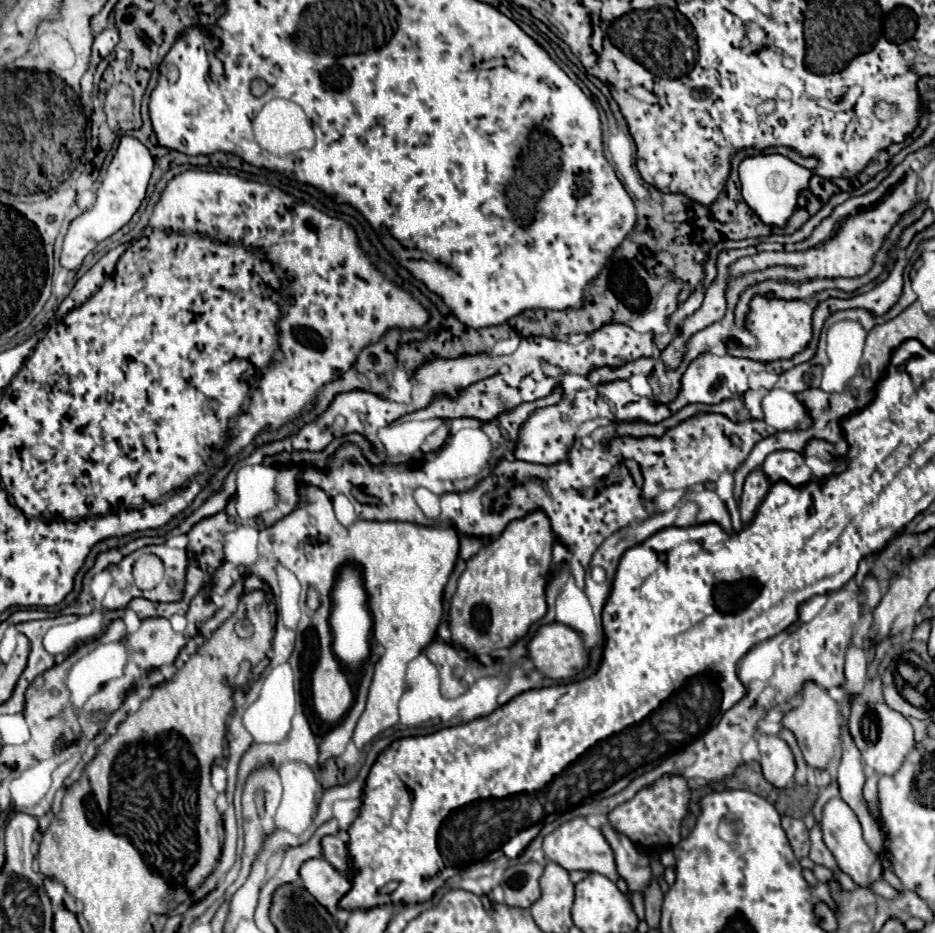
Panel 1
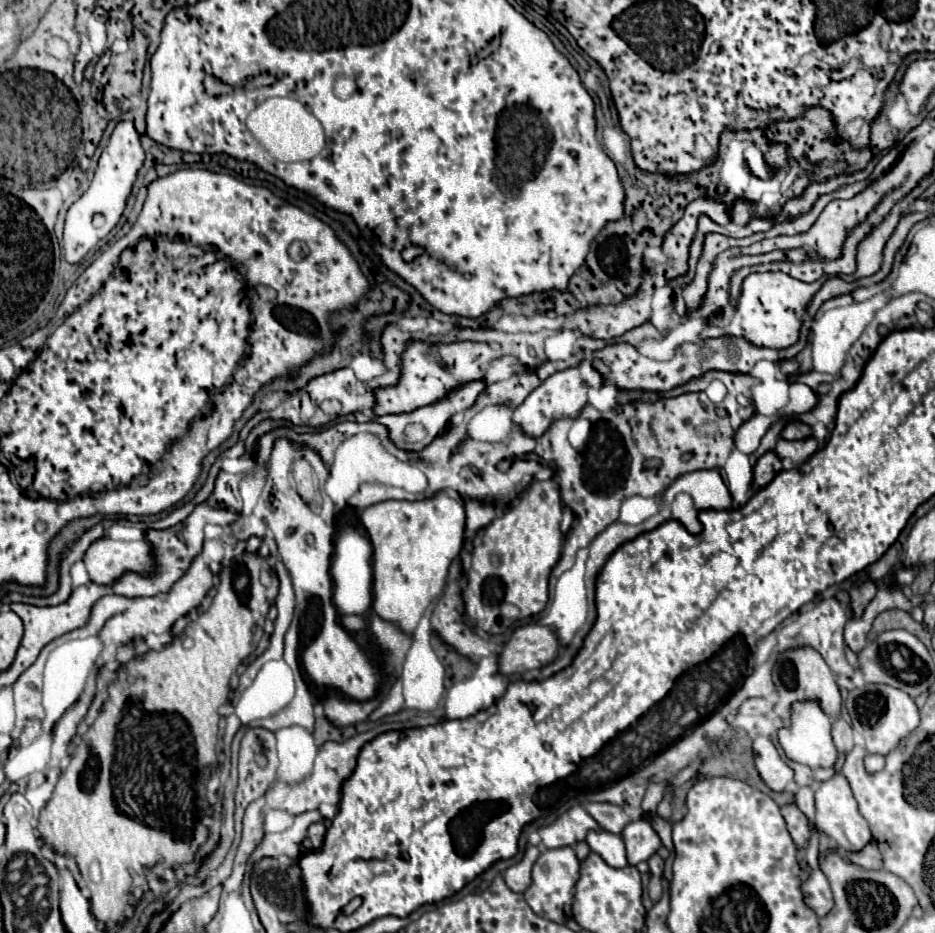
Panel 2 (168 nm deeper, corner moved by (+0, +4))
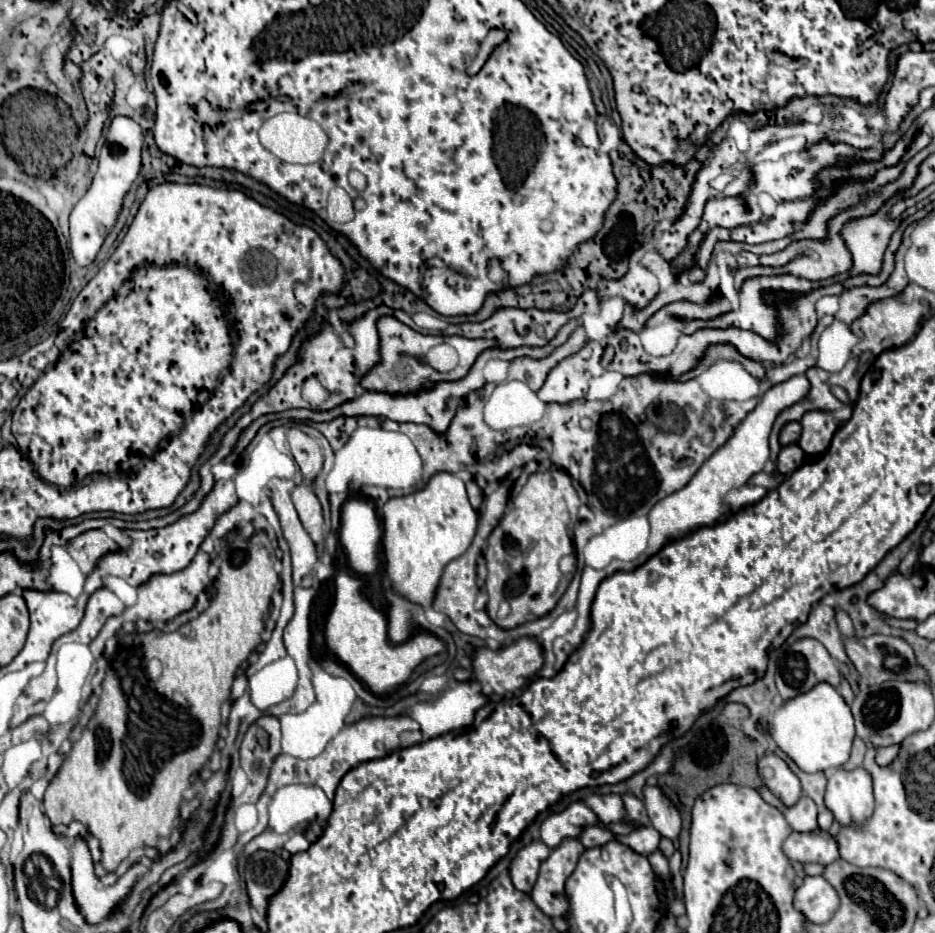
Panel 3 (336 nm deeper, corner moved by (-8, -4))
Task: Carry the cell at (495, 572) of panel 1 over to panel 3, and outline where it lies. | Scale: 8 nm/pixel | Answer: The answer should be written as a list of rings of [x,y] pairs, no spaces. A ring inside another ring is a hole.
[[[548,469],[548,471],[544,471],[544,473],[532,473],[532,475],[528,477],[526,485],[520,489],[520,493],[512,499],[512,507],[502,515],[502,519],[498,521],[498,525],[496,525],[494,531],[490,533],[490,537],[488,537],[488,549],[486,549],[486,555],[484,555],[484,557],[486,557],[486,565],[488,565],[488,577],[486,577],[488,605],[486,605],[486,609],[488,609],[488,615],[490,615],[500,627],[512,629],[512,627],[516,627],[516,625],[520,625],[520,623],[524,623],[524,621],[530,621],[530,619],[536,619],[536,617],[542,617],[542,615],[550,613],[550,611],[556,607],[558,599],[564,595],[564,591],[566,591],[566,587],[568,587],[572,575],[564,575],[564,573],[560,571],[558,563],[560,563],[562,557],[574,553],[574,523],[576,523],[576,517],[578,517],[578,507],[580,507],[578,493],[576,493],[576,489],[574,489],[574,485],[572,485],[570,475],[568,475],[566,471],[562,471],[562,469]],[[504,601],[510,605],[510,613],[508,613],[506,617],[502,617],[502,615],[498,613],[498,611],[500,611],[500,605],[502,605]]]

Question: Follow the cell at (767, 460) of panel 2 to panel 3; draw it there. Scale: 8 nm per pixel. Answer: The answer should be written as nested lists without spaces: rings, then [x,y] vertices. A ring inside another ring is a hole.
[[[792,443],[788,447],[782,447],[782,451],[778,455],[776,471],[782,473],[782,475],[790,475],[792,471],[796,471],[804,463],[804,457],[806,457],[806,453],[800,451],[800,445],[798,443]]]

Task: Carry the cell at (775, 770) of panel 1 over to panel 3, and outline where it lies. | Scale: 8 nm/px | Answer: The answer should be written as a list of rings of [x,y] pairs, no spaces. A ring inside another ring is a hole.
[[[774,753],[764,755],[758,761],[758,771],[766,783],[766,787],[782,801],[784,807],[792,807],[796,805],[796,801],[800,799],[802,787],[800,787],[800,779],[788,769],[788,765]]]

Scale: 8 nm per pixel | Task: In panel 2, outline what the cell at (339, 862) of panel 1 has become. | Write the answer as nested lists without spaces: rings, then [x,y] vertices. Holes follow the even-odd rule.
[[[314,823],[314,825],[310,825],[310,829],[308,829],[308,839],[310,839],[310,843],[312,843],[314,849],[320,849],[320,847],[322,847],[326,829],[328,829],[326,823]]]

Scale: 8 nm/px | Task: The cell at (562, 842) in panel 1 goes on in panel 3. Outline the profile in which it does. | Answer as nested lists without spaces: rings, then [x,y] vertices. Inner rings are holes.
[[[576,801],[570,803],[564,811],[548,815],[540,825],[540,837],[550,849],[554,849],[562,843],[562,839],[566,837],[578,839],[586,825],[596,825],[596,823],[598,817],[592,813],[592,809],[586,803]]]

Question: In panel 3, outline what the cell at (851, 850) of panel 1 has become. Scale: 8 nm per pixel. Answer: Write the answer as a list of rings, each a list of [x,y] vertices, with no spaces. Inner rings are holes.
[[[862,765],[852,771],[834,769],[828,777],[824,801],[840,825],[864,823],[874,811],[872,775]]]

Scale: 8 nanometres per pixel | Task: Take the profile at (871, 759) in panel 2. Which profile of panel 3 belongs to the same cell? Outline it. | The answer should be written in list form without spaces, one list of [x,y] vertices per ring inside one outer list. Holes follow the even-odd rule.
[[[898,745],[880,747],[878,753],[876,753],[876,763],[878,763],[878,765],[890,765],[896,755],[898,755]]]

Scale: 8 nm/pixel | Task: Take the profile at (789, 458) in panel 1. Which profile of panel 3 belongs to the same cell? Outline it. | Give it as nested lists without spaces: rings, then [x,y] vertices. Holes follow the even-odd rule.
[[[808,411],[802,419],[802,437],[798,445],[808,453],[808,455],[818,455],[824,453],[836,433],[838,425],[832,419],[830,413],[826,411]]]

